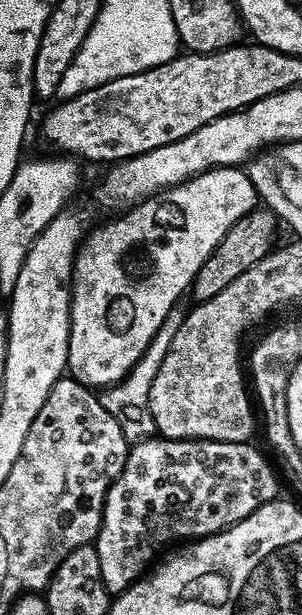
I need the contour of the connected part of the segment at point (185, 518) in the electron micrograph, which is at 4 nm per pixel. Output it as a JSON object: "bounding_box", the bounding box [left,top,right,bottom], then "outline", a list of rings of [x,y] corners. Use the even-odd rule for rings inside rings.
{"bounding_box":[95,436,279,595],"outline":[[[152,436],[130,448],[123,471],[111,483],[105,496],[103,519],[95,544],[103,583],[110,595],[121,593],[142,576],[154,564],[156,553],[164,545],[222,533],[247,519],[247,515],[260,505],[279,497],[277,477],[268,459],[249,441],[176,441],[171,437]]]}

